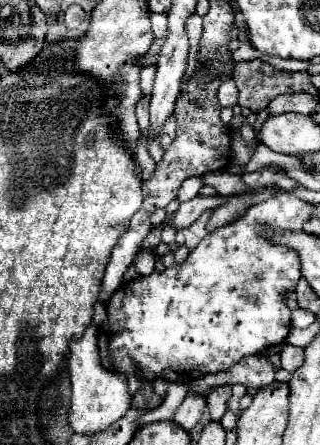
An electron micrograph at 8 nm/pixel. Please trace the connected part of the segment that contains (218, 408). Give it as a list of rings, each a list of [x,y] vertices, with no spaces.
[[[219,387],[217,391],[211,393],[211,397],[207,397],[207,405],[209,405],[209,413],[211,413],[213,421],[221,421],[221,417],[225,415],[229,395],[231,395],[229,387],[223,387],[223,389]]]

